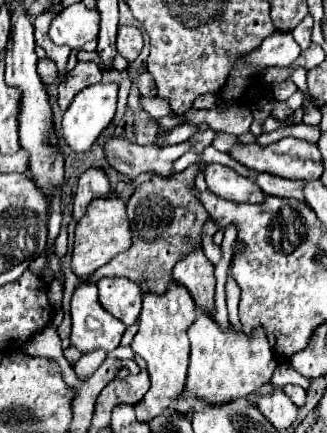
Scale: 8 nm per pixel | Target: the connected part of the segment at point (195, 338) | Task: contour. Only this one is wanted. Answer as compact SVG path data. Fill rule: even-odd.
M198 310L196 322L188 330L190 338L190 366L188 366L188 378L184 392L178 396L178 406L174 408L182 416L190 416L194 412L194 406L198 400L204 400L208 404L228 404L232 400L244 398L258 390L262 384L270 382L270 376L276 368L274 354L268 346L266 336L258 330L254 336L236 334L234 328L230 332L222 332L218 322L212 320L208 314Z

